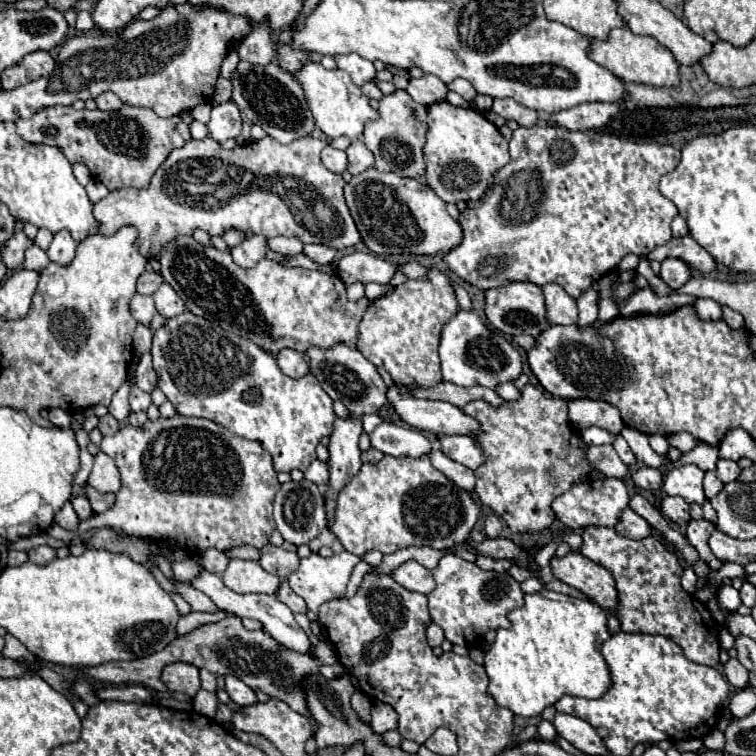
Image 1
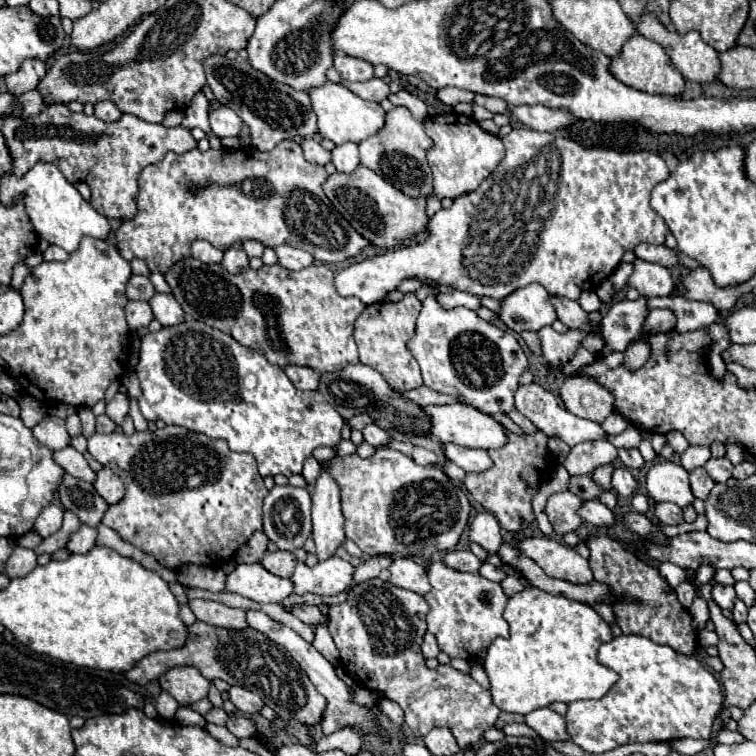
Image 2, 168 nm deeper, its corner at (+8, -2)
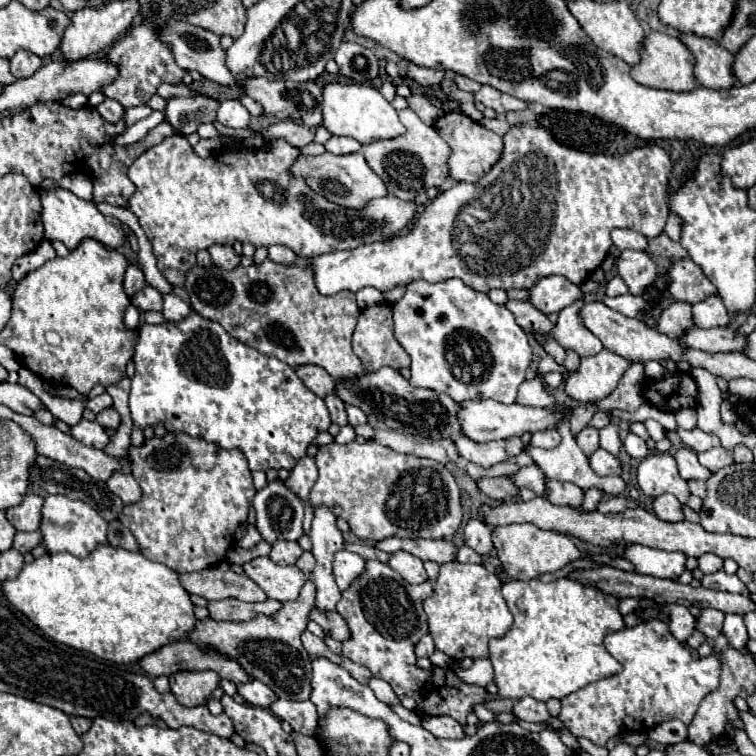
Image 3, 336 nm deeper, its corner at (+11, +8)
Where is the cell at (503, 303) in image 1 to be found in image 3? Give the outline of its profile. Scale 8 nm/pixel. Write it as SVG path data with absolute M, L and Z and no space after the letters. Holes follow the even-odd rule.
M542 277L530 287L530 305L544 315L560 313L564 307L572 305L584 293L578 285L572 285L564 277Z

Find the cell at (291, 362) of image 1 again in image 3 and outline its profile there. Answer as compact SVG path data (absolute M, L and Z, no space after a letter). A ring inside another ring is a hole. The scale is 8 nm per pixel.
M300 365L300 367L296 367L296 375L316 395L326 397L328 393L332 393L334 379L324 369L320 369L318 365Z

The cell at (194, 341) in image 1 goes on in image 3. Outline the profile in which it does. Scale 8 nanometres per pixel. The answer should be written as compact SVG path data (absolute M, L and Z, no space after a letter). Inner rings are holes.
M192 311L186 319L160 325L144 323L138 329L138 345L134 353L136 375L132 377L130 411L132 421L144 429L146 425L164 423L168 431L188 433L214 441L224 449L242 449L252 471L292 469L298 459L306 455L308 445L318 433L328 431L332 425L328 407L322 397L312 393L288 363L262 355L254 347L234 339L220 323L204 319Z

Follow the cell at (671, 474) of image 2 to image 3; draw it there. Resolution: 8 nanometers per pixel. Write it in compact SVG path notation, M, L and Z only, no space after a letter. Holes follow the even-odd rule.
M650 453L638 465L638 487L648 497L658 497L662 493L672 493L680 503L690 497L688 483L680 477L676 459L670 453Z

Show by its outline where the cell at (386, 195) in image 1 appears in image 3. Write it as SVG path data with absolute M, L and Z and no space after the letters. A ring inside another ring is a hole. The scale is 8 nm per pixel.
M324 153L324 155L318 155L318 157L302 155L292 165L292 173L298 175L298 177L302 175L306 179L306 183L316 193L326 197L328 201L338 203L342 207L350 207L350 209L364 209L372 199L388 195L384 181L370 169L370 165L366 163L362 153L350 153L350 155L344 155L344 157L340 157L340 155L336 157L332 153Z

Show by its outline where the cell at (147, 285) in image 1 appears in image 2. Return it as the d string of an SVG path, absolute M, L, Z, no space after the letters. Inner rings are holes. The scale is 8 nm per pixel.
M133 275L127 283L127 299L139 299L139 301L149 301L155 295L153 283L149 281L149 277L139 277Z

